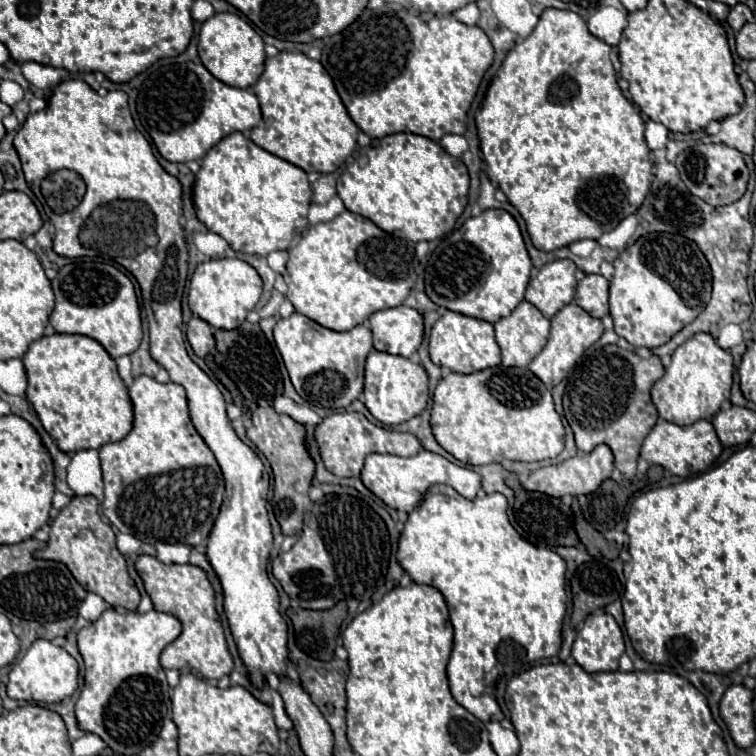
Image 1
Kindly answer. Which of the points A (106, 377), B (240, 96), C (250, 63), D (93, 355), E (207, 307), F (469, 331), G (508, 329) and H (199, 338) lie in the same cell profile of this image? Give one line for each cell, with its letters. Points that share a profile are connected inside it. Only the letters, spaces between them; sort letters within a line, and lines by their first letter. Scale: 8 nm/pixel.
A D
B
C
E
F
G
H

